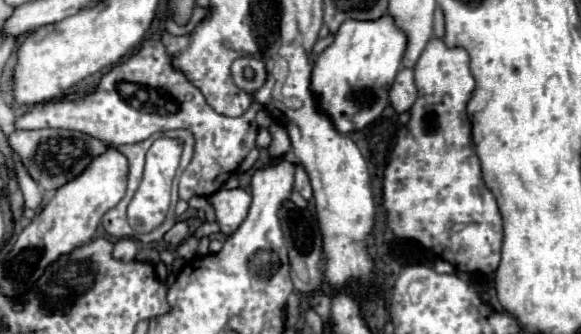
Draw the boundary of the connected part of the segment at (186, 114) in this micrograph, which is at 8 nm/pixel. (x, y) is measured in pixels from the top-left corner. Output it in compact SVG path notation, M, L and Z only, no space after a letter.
M146 40L138 52L114 66L102 76L100 84L84 96L72 96L56 104L36 106L24 116L16 118L16 126L24 130L34 128L64 128L84 132L112 146L144 142L154 132L188 128L196 138L196 152L180 178L180 198L190 200L192 196L212 196L222 184L234 176L240 162L254 148L258 126L254 124L260 104L252 104L240 118L226 118L216 114L204 100L202 92L192 86L184 74L170 66L164 46L154 40Z

